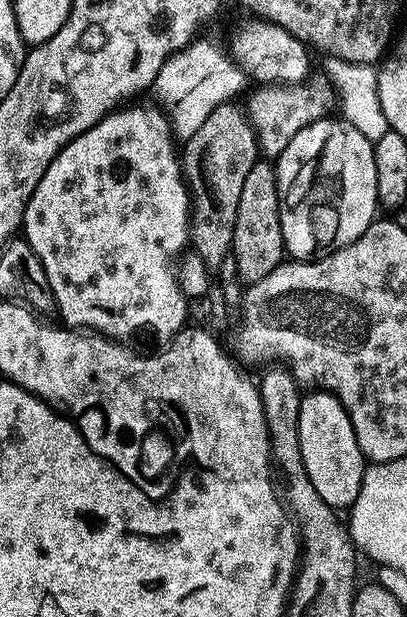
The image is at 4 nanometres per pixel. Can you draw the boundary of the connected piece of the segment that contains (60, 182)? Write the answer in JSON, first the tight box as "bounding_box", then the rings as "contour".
{"bounding_box":[22,106,190,342],"contour":[[[120,106],[115,110],[108,113],[108,115],[103,116],[98,123],[93,126],[93,128],[87,128],[80,136],[75,136],[69,144],[62,149],[58,155],[54,158],[54,162],[50,162],[50,166],[46,170],[46,174],[42,174],[42,178],[38,182],[38,186],[34,190],[34,194],[30,198],[30,202],[26,206],[24,211],[24,222],[22,225],[22,236],[23,239],[27,240],[28,245],[34,250],[34,254],[38,254],[38,258],[42,262],[42,266],[46,270],[46,278],[50,282],[50,290],[52,291],[52,296],[56,300],[55,311],[60,312],[60,316],[65,325],[71,326],[76,330],[91,330],[96,334],[103,334],[108,338],[124,338],[120,336],[132,336],[135,332],[152,332],[152,336],[156,340],[164,340],[163,342],[171,341],[172,337],[176,335],[177,332],[181,331],[185,327],[188,317],[188,305],[189,297],[184,295],[184,291],[180,289],[180,277],[178,275],[178,257],[189,247],[190,244],[190,188],[186,183],[185,176],[182,171],[182,160],[178,155],[178,144],[174,139],[174,133],[172,130],[171,123],[156,108],[128,108],[132,106]]]}

